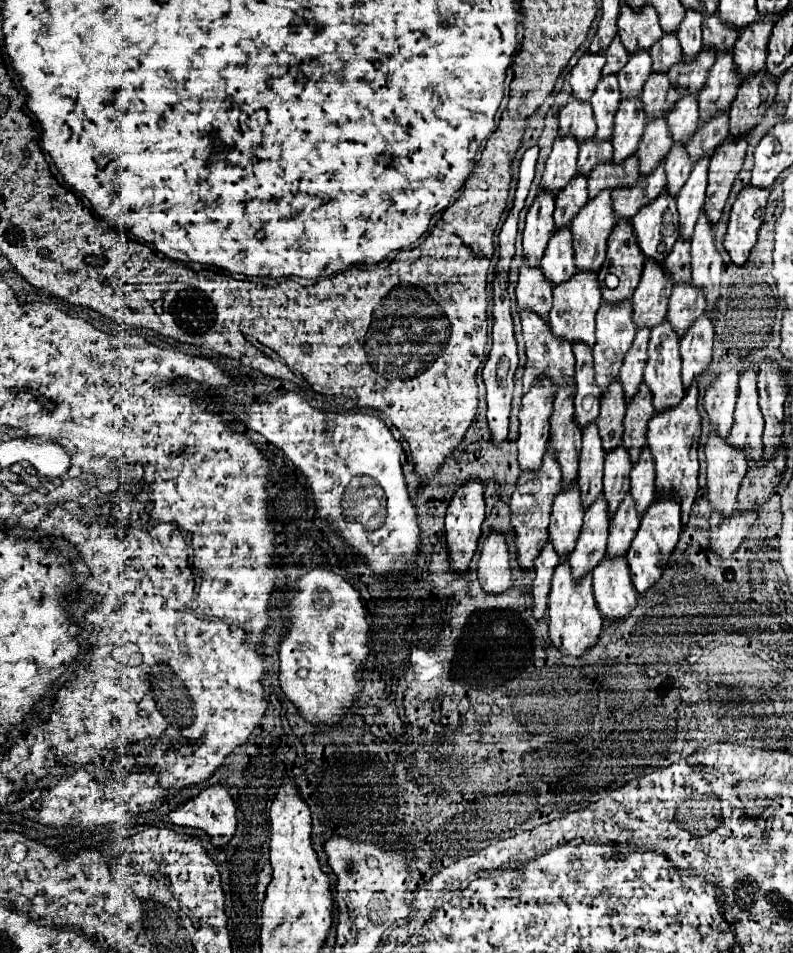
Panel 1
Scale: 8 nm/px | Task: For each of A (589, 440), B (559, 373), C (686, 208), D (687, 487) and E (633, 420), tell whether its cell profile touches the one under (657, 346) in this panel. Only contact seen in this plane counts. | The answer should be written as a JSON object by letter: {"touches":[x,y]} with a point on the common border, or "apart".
{"A":"apart","B":"apart","C":"apart","D":{"touches":[674,405]},"E":{"touches":[650,394]}}

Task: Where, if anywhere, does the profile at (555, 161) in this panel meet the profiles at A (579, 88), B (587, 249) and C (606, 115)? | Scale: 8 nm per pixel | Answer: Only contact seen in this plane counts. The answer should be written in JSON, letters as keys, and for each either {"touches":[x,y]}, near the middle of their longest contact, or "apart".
{"A":"apart","B":"apart","C":"apart"}

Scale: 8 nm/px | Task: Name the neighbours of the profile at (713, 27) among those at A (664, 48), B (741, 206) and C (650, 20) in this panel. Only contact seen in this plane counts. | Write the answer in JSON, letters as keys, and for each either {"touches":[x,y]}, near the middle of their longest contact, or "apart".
{"A":"apart","B":"apart","C":"apart"}

